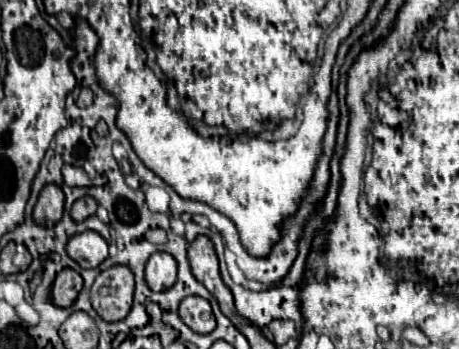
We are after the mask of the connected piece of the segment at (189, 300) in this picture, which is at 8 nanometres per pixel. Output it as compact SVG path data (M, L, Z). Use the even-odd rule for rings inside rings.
M196 295L182 299L180 317L196 333L210 333L216 327L216 319L212 315L210 303L202 297L196 297Z

